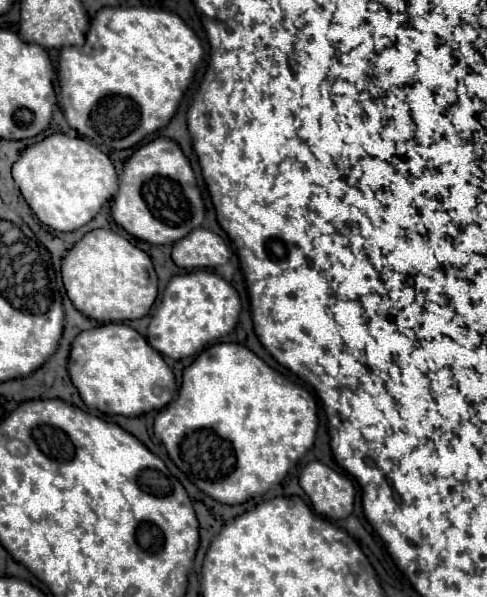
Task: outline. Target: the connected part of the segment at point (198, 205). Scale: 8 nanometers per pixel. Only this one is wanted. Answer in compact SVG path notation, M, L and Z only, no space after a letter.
M156 137L126 161L120 191L112 203L112 219L136 239L154 245L170 245L202 225L204 203L196 187L194 171L178 143Z

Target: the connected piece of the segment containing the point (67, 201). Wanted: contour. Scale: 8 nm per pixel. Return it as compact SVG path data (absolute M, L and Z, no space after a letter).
M54 133L44 137L42 141L26 147L22 155L18 157L18 163L12 165L12 177L16 185L22 191L22 197L32 207L32 211L38 215L38 219L52 227L54 231L74 231L86 225L100 207L112 199L118 191L118 177L114 171L114 165L106 153L102 153L94 143L88 143L82 137L68 137L66 133Z

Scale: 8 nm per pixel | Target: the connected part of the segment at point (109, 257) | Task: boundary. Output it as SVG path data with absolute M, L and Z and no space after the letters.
M112 229L86 233L62 259L62 281L74 307L100 323L144 317L156 301L158 279L150 257Z

